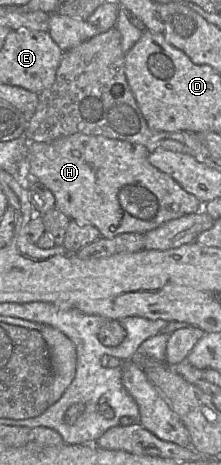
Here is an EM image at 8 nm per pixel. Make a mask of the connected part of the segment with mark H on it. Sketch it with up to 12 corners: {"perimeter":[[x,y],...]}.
{"perimeter":[[29,142],[28,177],[103,238],[204,205],[141,144]]}

